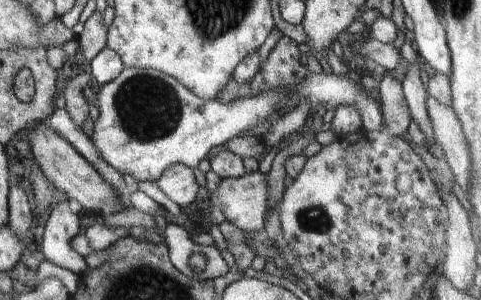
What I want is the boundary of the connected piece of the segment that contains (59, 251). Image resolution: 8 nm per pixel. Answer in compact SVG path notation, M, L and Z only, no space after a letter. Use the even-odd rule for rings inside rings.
M57 194L53 198L53 205L49 203L48 208L51 212L42 239L42 251L46 260L70 269L73 273L82 274L88 269L84 253L79 253L72 247L73 239L81 233L79 217L69 208L64 194Z

